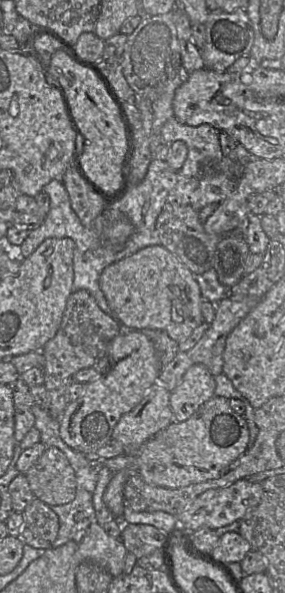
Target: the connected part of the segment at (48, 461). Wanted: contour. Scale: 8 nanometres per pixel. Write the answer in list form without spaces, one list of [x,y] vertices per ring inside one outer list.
[[[47,447],[25,475],[34,496],[49,506],[65,505],[76,497],[74,469],[56,447]]]

